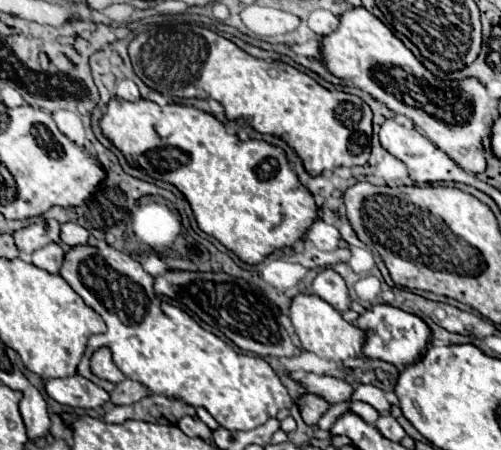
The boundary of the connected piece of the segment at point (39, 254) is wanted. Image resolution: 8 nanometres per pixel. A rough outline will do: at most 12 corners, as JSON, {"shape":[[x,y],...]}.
{"shape":[[48,243],[34,251],[30,261],[48,273],[58,273],[62,247]]}

